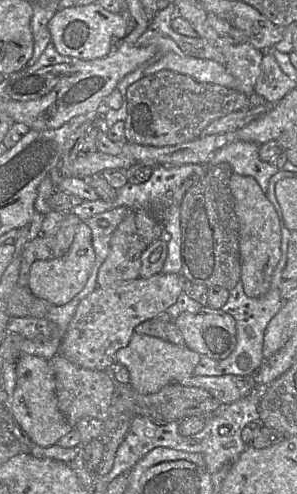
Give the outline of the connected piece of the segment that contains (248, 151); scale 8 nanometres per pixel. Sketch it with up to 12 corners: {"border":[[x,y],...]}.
{"border":[[236,141],[210,155],[206,166],[228,163],[255,178],[266,196],[279,171],[260,159],[259,145]]}

